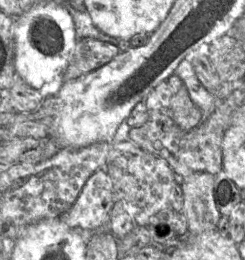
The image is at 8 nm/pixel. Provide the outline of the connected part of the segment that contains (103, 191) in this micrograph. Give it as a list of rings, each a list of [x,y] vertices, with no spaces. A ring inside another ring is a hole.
[[[104,168],[89,177],[73,206],[60,218],[72,229],[109,231],[113,203],[112,181]]]

